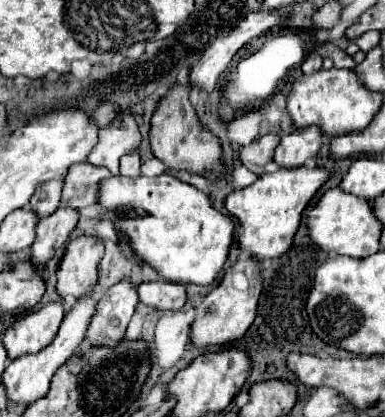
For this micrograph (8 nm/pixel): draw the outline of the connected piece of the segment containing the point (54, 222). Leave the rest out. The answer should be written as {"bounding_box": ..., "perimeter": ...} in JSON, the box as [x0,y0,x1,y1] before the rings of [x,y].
{"bounding_box":[29,209,79,267],"perimeter":[[[57,209],[53,215],[41,219],[37,223],[37,237],[31,245],[31,255],[29,255],[29,261],[39,267],[39,265],[45,265],[53,255],[55,255],[55,249],[59,249],[69,233],[75,229],[75,223],[79,219],[79,213],[75,209]]]}

